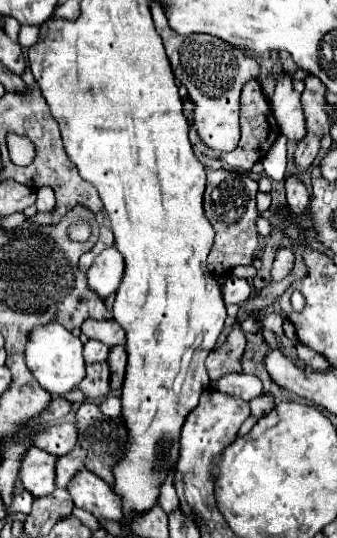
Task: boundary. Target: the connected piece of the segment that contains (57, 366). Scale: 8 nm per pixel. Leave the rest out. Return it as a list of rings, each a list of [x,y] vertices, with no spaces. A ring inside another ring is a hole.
[[[60,323],[38,325],[28,333],[28,341],[24,347],[26,367],[32,371],[36,381],[52,395],[64,395],[84,379],[84,359],[82,359],[82,341],[74,337]]]

